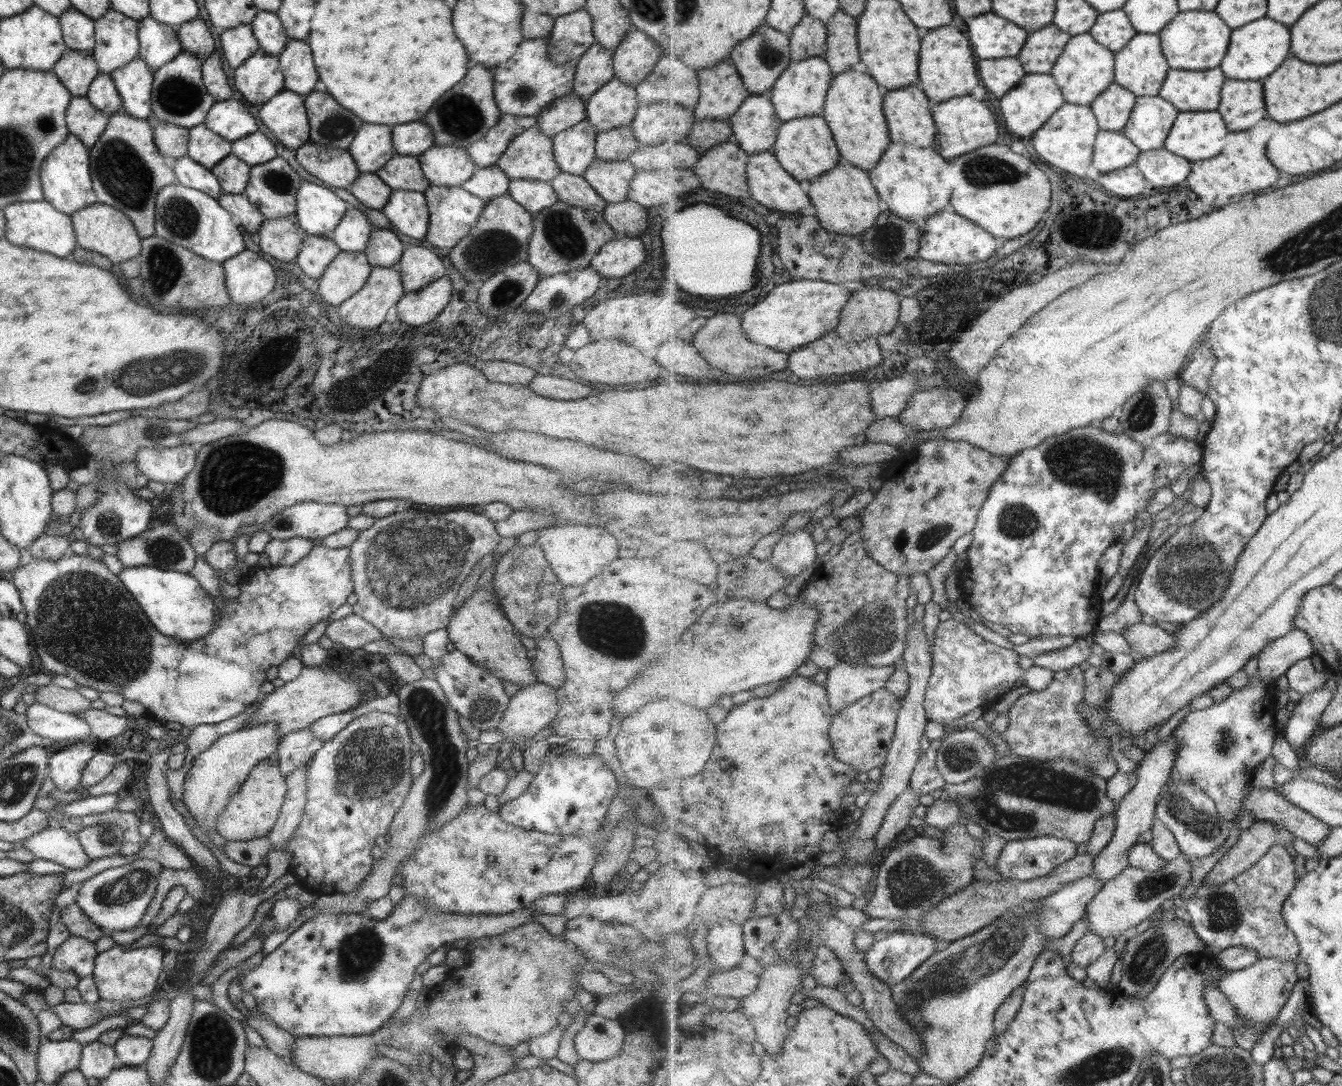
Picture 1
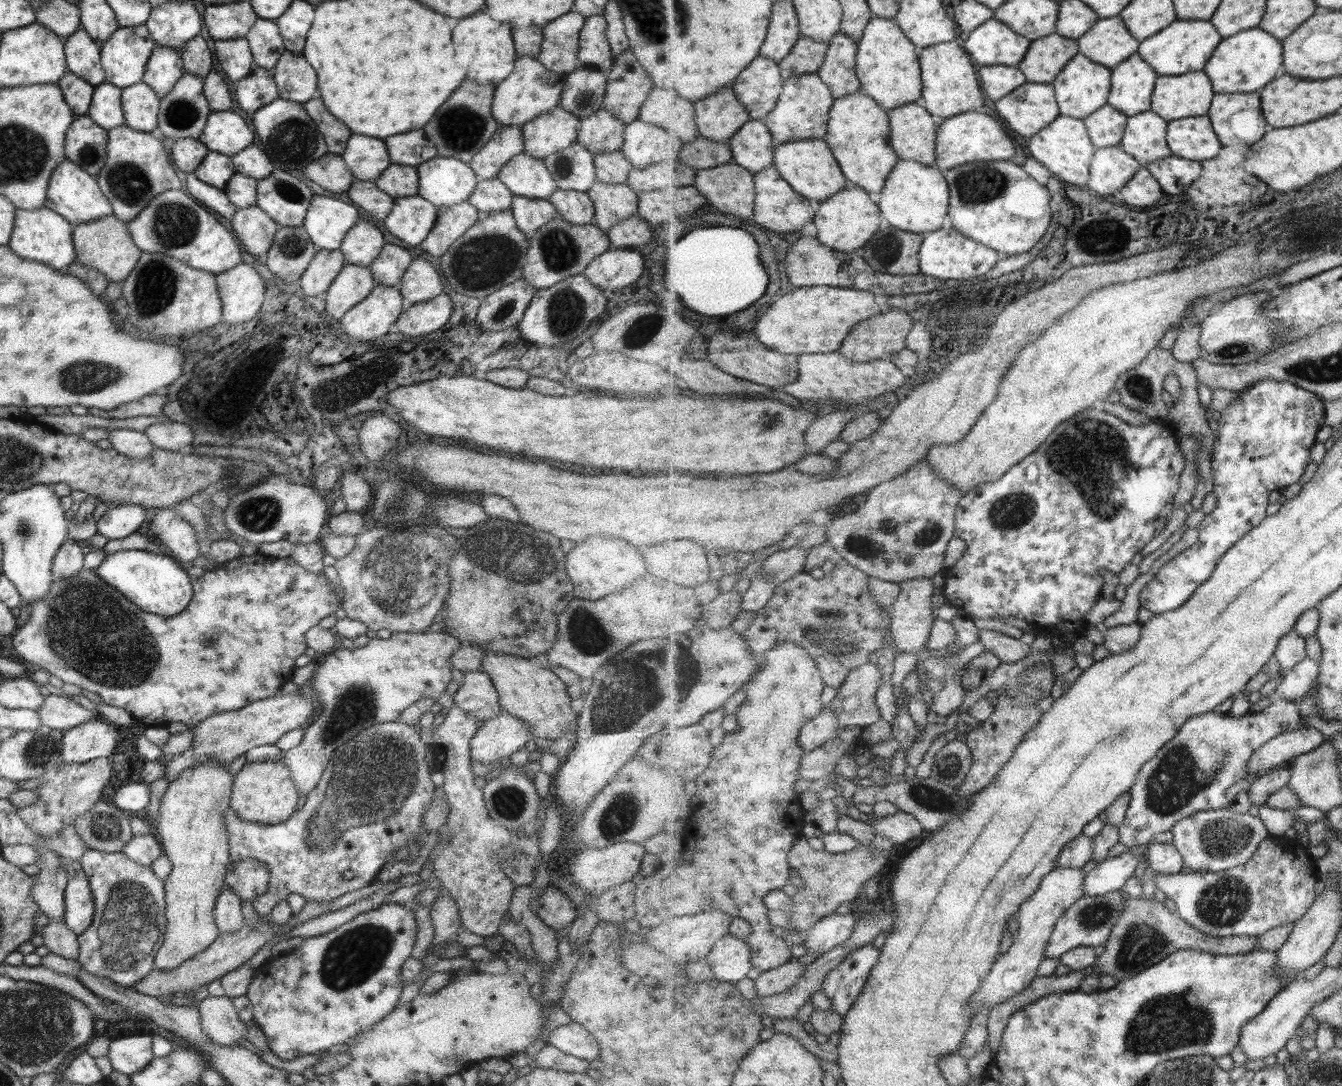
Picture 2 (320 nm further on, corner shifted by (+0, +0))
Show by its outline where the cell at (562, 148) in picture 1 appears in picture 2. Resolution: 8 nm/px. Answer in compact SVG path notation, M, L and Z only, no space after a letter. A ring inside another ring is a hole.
M577 142L541 161L559 190L586 192L596 181L593 155Z

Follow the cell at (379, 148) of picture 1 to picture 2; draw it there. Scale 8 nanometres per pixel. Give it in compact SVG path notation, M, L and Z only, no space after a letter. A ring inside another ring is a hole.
M353 134L340 154L347 170L357 180L374 182L390 165L384 142Z

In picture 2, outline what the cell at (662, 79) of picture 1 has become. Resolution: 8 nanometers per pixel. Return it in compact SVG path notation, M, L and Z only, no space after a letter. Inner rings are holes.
M653 87L639 109L638 119L669 131L670 135L677 132L684 144L701 136L694 102L683 98L677 91L669 92Z

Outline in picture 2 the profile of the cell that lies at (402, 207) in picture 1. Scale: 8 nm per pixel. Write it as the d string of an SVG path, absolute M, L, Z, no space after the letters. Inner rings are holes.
M419 195L394 198L390 213L381 223L395 238L419 246L433 229L436 212L437 208Z

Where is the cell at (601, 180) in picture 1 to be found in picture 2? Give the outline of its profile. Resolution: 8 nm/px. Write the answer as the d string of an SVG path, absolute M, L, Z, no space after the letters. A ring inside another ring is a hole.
M595 181L585 193L594 206L591 223L605 235L614 224L636 215L638 198L625 183L603 184Z

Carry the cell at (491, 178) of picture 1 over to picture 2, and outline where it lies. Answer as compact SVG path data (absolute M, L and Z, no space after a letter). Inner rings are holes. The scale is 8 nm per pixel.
M497 178L478 180L471 196L466 200L481 216L510 210L512 194Z

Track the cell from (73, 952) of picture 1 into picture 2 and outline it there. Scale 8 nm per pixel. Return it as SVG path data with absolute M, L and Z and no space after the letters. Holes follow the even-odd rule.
M50 920L41 930L42 946L47 947L49 953L61 956L63 959L77 959L79 952L77 937L62 922Z

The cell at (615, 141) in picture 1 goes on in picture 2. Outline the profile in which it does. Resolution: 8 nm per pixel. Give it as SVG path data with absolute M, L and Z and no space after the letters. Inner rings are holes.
M620 151L603 152L594 155L593 159L596 181L603 184L623 184L632 169Z

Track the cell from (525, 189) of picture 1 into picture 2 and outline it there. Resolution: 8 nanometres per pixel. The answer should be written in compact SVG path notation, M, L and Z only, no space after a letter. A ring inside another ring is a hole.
M512 195L510 206L517 229L529 239L533 234L557 216L553 205L548 200L525 198Z

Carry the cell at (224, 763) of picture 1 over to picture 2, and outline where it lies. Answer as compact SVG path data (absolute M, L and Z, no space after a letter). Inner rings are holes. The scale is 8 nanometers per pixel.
M206 760L193 768L186 768L173 782L169 782L160 799L159 817L154 820L155 832L159 836L163 854L169 859L172 868L163 881L166 928L163 941L155 955L153 970L165 972L179 967L197 953L205 951L218 936L213 908L231 860L225 827L222 826L222 810L229 807L232 778L227 766Z

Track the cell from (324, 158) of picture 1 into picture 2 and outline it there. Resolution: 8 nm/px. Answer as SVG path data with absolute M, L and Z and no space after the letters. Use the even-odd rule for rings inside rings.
M325 153L321 158L309 163L303 170L303 178L308 178L331 192L345 192L353 180L340 155Z

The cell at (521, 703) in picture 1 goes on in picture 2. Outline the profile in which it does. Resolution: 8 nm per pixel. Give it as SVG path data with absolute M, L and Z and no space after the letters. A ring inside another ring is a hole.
M501 711L495 718L484 721L469 740L470 760L483 765L499 762L501 756L517 752L532 737L526 722Z

